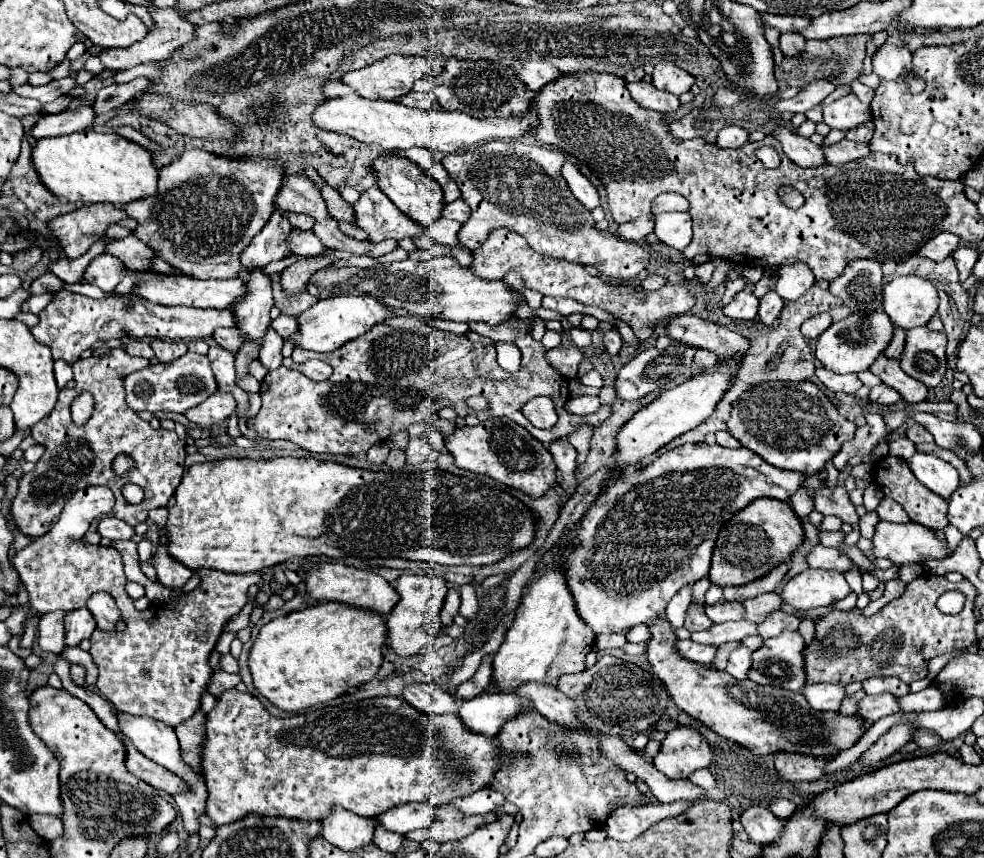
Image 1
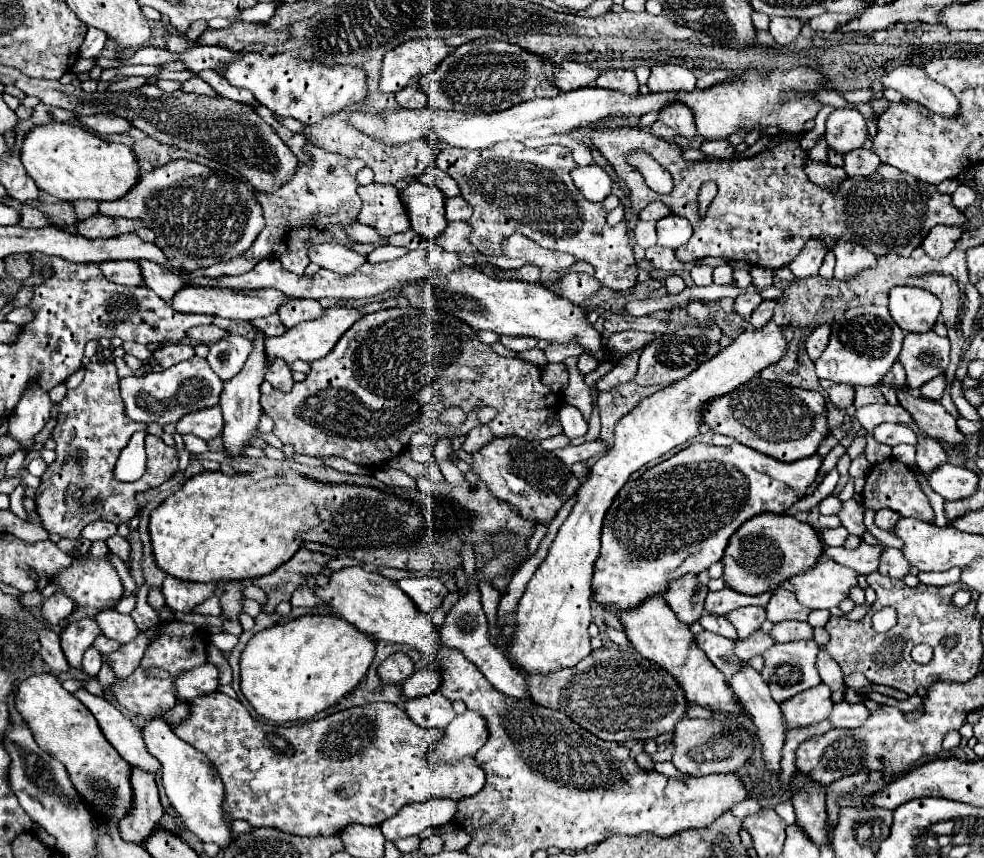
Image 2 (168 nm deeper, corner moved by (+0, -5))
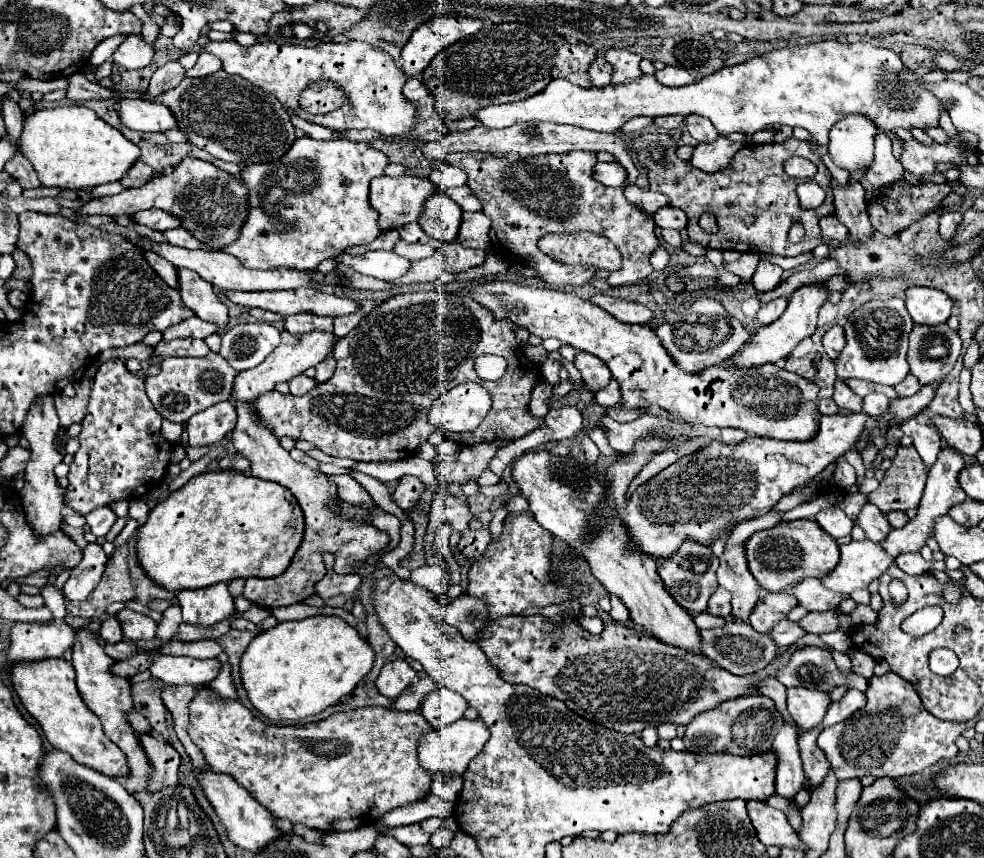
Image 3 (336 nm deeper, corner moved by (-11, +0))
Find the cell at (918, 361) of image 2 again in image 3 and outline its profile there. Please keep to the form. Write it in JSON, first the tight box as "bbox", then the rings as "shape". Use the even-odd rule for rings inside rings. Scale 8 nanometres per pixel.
{"bbox":[908,324,960,384],"shape":[[[948,324],[914,326],[908,348],[910,372],[920,380],[920,384],[940,382],[942,376],[954,368],[960,352],[960,336],[950,330]]]}

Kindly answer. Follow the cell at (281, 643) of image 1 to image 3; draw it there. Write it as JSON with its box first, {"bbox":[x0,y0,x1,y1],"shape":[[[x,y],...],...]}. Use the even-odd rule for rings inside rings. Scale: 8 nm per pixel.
{"bbox":[240,616,374,720],"shape":[[[312,616],[298,622],[280,622],[258,634],[246,648],[240,674],[252,706],[270,720],[300,720],[338,704],[374,666],[374,648],[346,620],[338,616]]]}

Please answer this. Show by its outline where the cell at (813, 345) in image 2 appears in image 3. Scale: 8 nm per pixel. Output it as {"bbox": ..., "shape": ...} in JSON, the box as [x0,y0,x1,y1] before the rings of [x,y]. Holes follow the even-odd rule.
{"bbox":[822,326,846,360],"shape":[[[832,326],[832,328],[824,334],[822,344],[824,344],[824,350],[826,350],[828,358],[832,358],[832,360],[834,360],[834,358],[840,354],[840,350],[844,348],[844,344],[846,344],[842,326]]]}

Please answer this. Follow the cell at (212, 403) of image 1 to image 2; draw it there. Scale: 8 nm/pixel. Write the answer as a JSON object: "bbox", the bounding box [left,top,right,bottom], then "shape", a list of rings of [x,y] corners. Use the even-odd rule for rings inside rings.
{"bbox":[177,407,221,441],"shape":[[[213,407],[209,411],[195,411],[193,415],[185,415],[181,423],[177,423],[179,435],[195,435],[203,441],[209,441],[221,433],[221,409]]]}

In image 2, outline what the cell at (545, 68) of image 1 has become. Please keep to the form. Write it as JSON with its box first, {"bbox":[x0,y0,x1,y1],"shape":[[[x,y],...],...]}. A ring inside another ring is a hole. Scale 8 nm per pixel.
{"bbox":[555,61,599,91],"shape":[[[563,61],[557,65],[557,69],[559,71],[555,75],[555,83],[559,85],[561,91],[589,87],[589,85],[593,85],[593,81],[599,75],[599,69],[583,65],[583,63],[575,63],[575,61]]]}

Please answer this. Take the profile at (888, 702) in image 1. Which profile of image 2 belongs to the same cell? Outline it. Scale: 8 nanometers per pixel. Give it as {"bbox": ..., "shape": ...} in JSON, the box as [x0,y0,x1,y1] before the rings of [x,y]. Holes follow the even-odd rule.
{"bbox":[829,701,869,729],"shape":[[[839,701],[839,703],[833,705],[833,711],[829,715],[829,723],[833,727],[853,729],[853,727],[861,727],[867,717],[869,717],[869,709],[865,705]]]}

